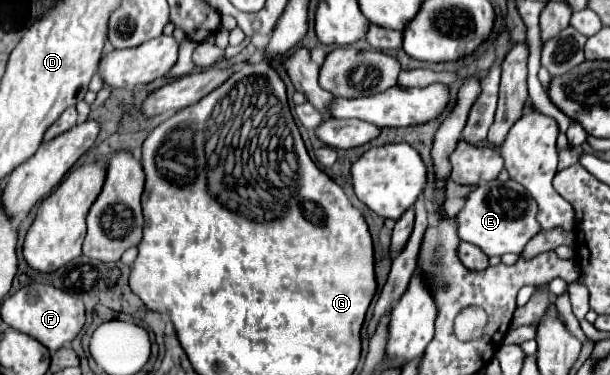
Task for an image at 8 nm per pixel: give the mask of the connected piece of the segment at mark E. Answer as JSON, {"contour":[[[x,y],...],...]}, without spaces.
{"contour":[[[515,179],[507,181],[489,181],[481,183],[475,191],[467,195],[465,207],[457,213],[459,221],[459,237],[461,241],[473,243],[481,247],[489,257],[493,255],[505,255],[505,253],[521,253],[529,239],[533,239],[541,227],[535,221],[537,207],[535,199],[527,195],[527,189],[521,183],[515,183]]]}

